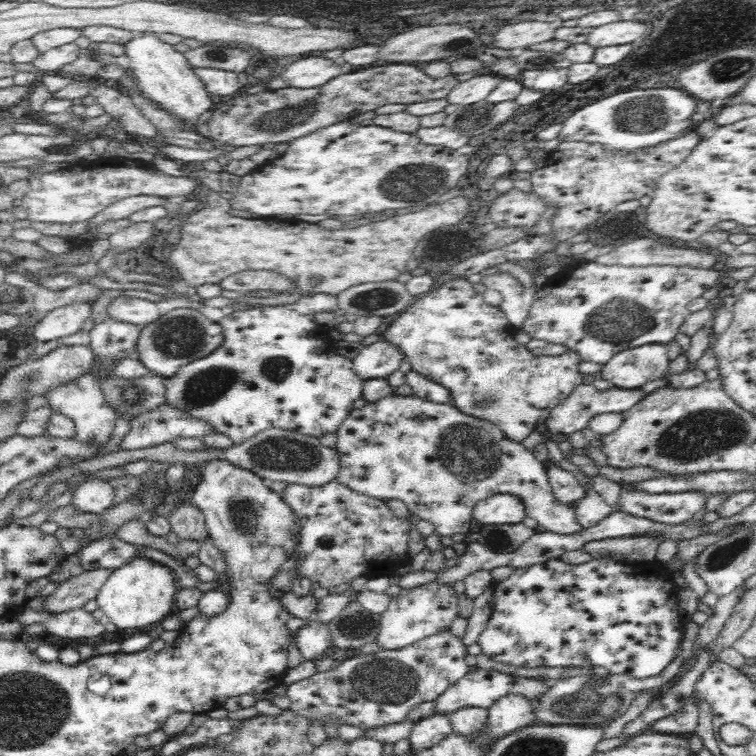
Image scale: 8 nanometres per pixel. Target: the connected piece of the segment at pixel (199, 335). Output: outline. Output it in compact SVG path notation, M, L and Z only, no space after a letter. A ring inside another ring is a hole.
M176 308L158 316L140 331L137 354L151 374L170 378L181 366L208 356L222 343L222 327L219 323L211 321L195 309Z

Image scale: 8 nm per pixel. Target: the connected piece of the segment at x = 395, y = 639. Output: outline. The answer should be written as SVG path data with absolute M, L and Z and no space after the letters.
M434 581L411 590L404 589L401 594L391 598L390 604L381 614L376 642L382 646L382 649L400 650L426 636L434 636L442 630L450 630L452 620L458 616L458 594L453 586L443 586Z

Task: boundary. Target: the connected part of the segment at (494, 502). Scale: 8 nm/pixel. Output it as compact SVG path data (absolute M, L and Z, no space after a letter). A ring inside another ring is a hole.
M493 494L474 505L471 516L475 527L516 525L522 523L526 511L518 496Z

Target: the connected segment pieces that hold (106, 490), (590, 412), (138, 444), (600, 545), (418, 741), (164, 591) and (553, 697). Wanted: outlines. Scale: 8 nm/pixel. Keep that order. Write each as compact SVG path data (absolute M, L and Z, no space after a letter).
M90 478L79 483L72 491L72 505L84 513L100 515L103 510L113 506L114 488L109 481Z
M589 380L577 386L570 396L566 397L558 406L555 406L541 426L543 432L550 434L569 435L573 432L581 431L588 426L588 420L602 413L621 413L632 408L644 395L640 389L622 389L611 387L610 389L599 391Z
M167 404L131 419L130 429L120 442L122 450L150 448L173 443L178 438L198 438L212 434L213 430L203 420L171 408Z
M632 536L625 538L612 538L588 542L582 549L593 558L608 557L618 554L627 562L653 562L657 553L660 539L648 536Z
M436 713L420 719L408 735L410 749L418 750L434 746L440 739L452 732L448 715Z
M138 556L108 576L96 596L96 602L117 628L144 628L170 616L178 589L176 578L170 569Z
M682 649L677 652L674 662L666 666L652 678L638 680L624 676L574 676L574 678L564 678L558 680L556 684L551 682L546 694L542 694L534 704L534 719L539 724L544 725L572 725L572 726L600 726L606 728L613 720L620 718L628 710L632 700L652 688L659 688L662 685L672 681L674 676L679 674L683 664Z

